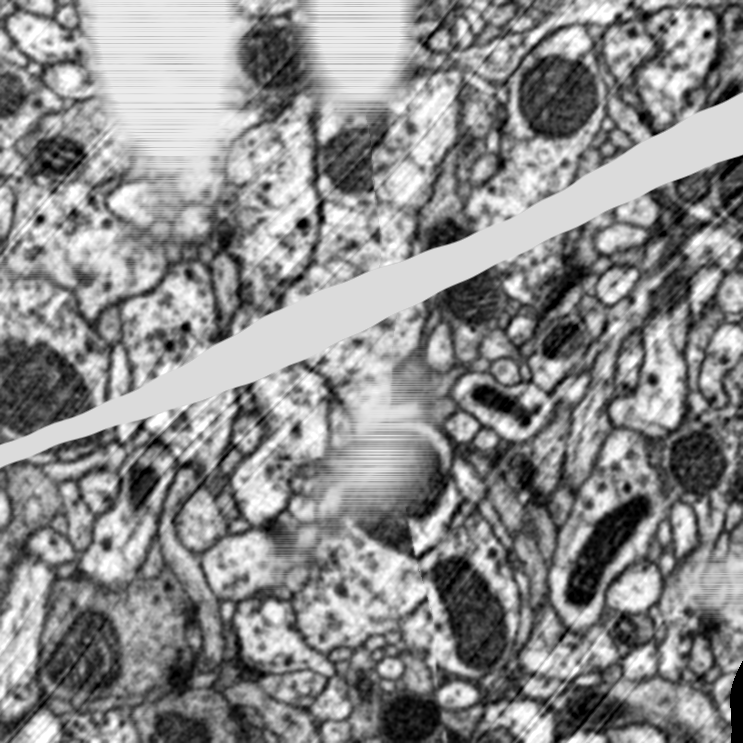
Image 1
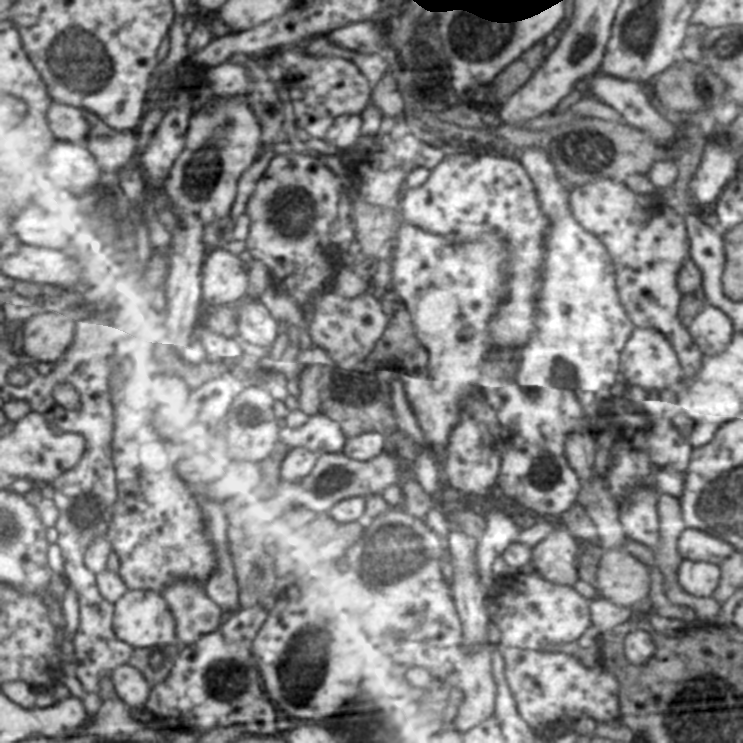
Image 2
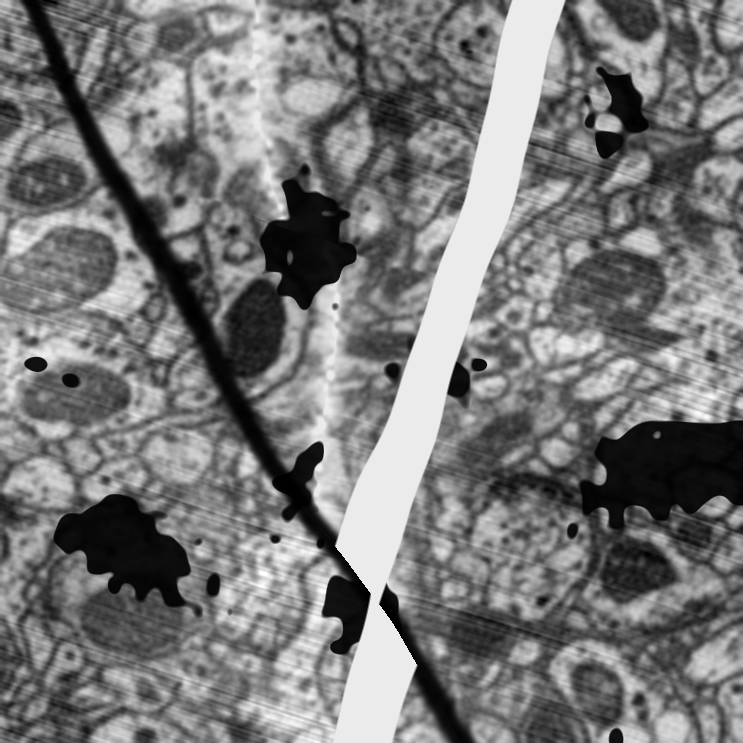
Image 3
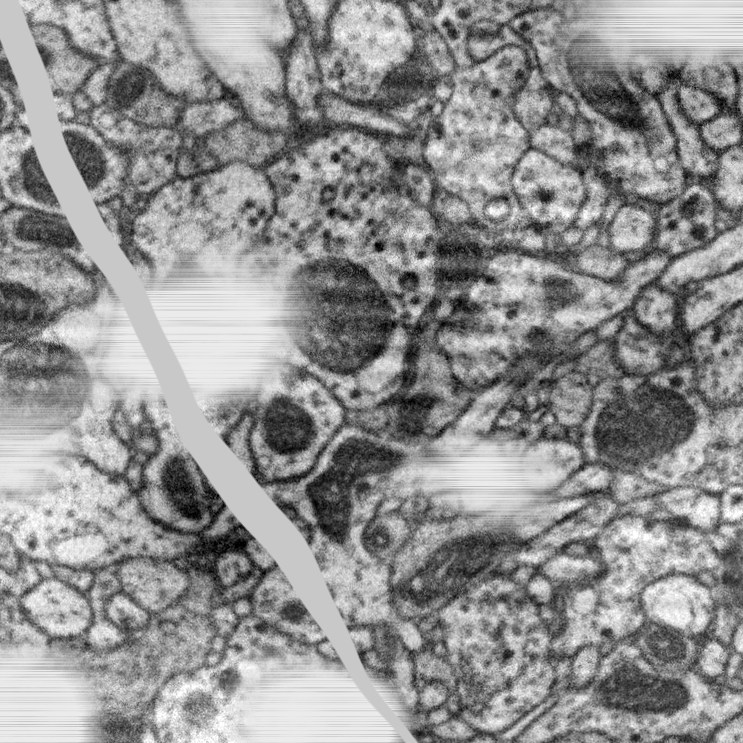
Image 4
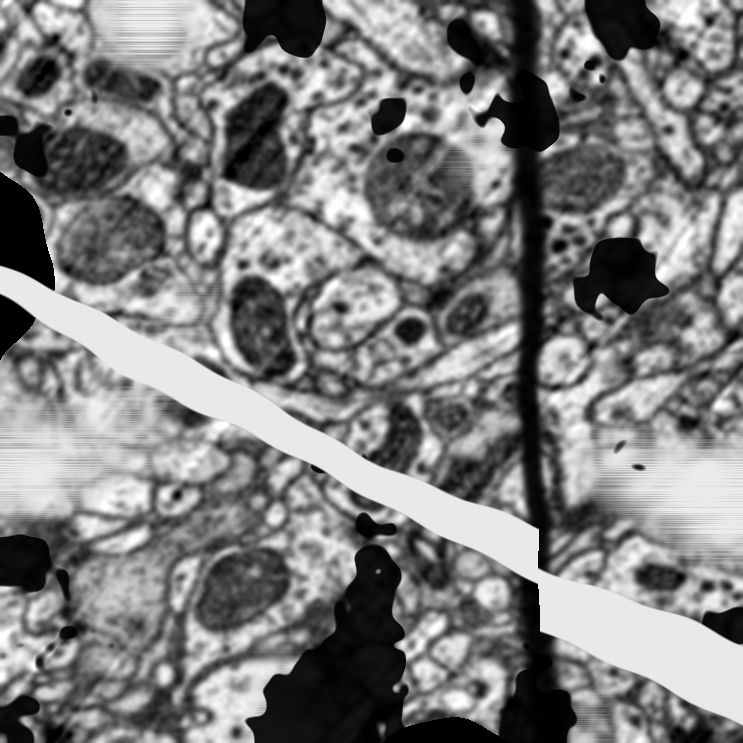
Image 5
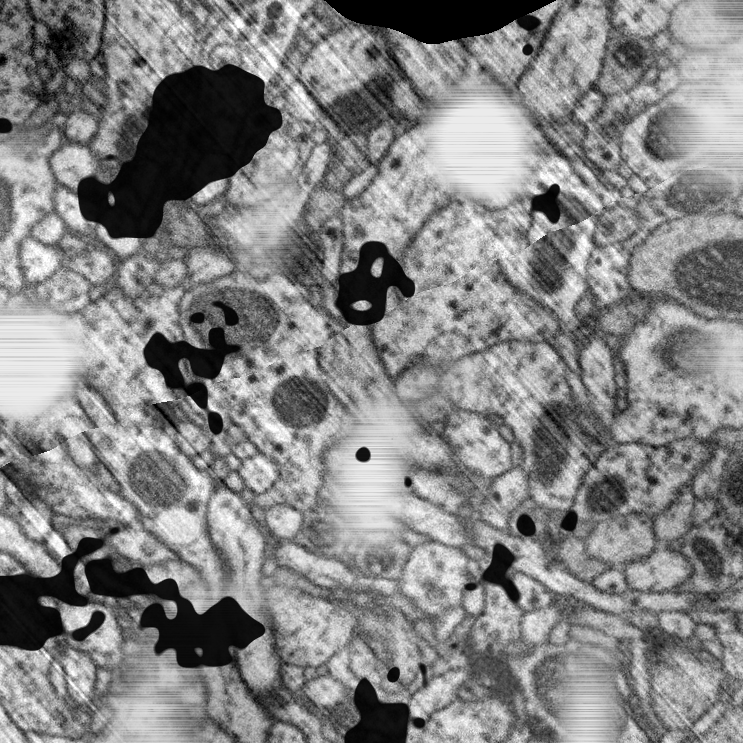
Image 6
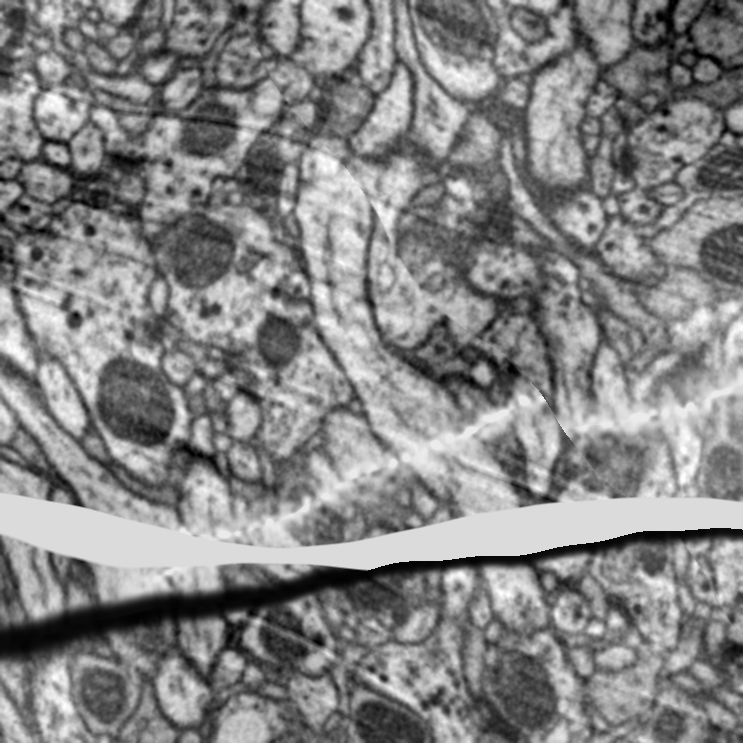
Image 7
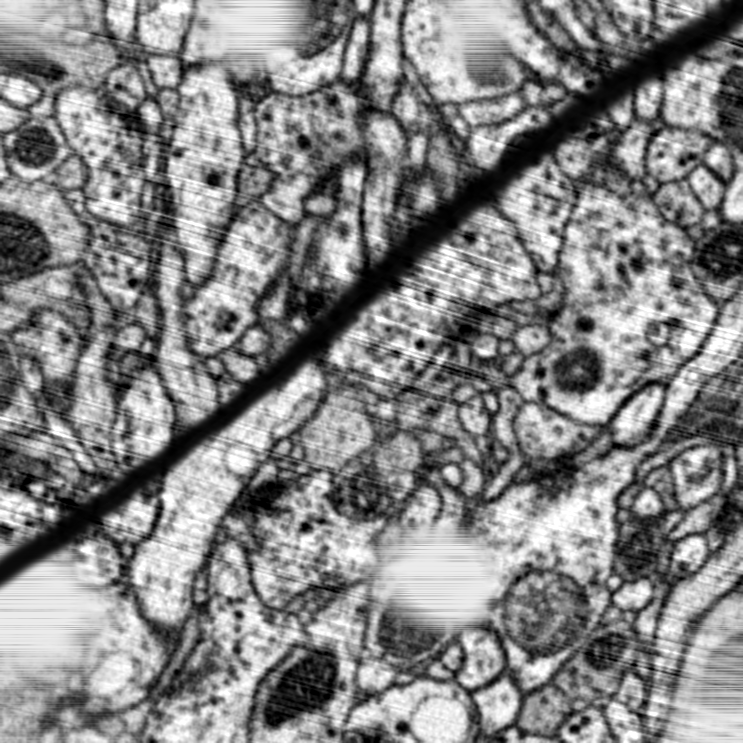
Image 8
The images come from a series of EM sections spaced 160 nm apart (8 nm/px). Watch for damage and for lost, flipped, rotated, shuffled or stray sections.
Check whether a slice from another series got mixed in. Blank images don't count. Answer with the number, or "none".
none

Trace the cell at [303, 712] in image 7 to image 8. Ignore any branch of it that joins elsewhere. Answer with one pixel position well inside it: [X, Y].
[376, 676]

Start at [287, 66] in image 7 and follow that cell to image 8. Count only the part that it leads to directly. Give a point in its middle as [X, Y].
[495, 111]

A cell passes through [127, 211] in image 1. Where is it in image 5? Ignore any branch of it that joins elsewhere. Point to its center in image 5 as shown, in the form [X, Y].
[207, 232]

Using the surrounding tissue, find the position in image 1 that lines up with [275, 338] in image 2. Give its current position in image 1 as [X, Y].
[575, 255]

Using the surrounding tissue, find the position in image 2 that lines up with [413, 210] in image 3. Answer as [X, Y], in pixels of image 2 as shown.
[371, 363]

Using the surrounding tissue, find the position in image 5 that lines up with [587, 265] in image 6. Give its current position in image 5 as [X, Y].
[212, 149]

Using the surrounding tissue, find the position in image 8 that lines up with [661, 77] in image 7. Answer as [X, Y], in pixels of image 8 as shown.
[102, 43]

